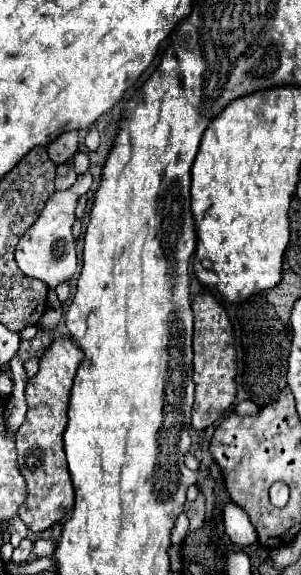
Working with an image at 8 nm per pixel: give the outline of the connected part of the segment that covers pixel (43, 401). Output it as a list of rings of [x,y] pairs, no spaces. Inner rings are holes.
[[[56,339],[40,357],[40,371],[28,381],[26,401],[28,413],[16,433],[18,467],[28,483],[28,499],[20,507],[20,519],[34,531],[42,533],[64,519],[74,507],[74,487],[68,473],[62,435],[68,421],[68,399],[74,375],[82,363],[84,353],[72,339]]]

